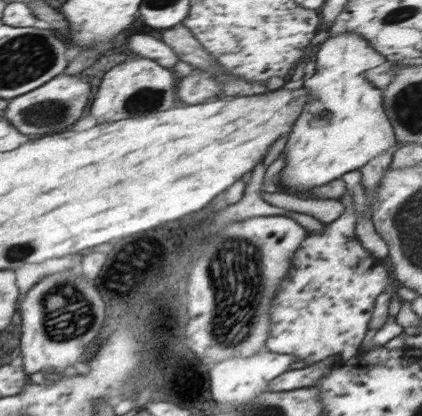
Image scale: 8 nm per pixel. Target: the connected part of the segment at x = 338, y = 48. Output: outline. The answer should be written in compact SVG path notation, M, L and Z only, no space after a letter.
M338 34L320 43L320 50L316 54L316 74L304 82L310 92L310 100L306 102L302 114L297 116L284 149L286 166L279 174L284 186L298 188L298 191L324 186L327 182L341 179L348 172L362 168L372 158L397 144L390 119L382 106L382 90L374 88L364 76L366 70L376 68L384 62L386 58L374 52L374 48L370 48L370 44L366 44L366 40L362 40L362 36L358 34Z

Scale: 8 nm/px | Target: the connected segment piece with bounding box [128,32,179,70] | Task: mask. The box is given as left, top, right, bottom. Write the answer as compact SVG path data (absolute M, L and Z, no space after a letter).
M154 32L154 36L134 34L128 38L128 46L134 55L146 56L167 69L172 70L174 64L179 60L178 55L174 54L173 48L164 43L156 32Z

